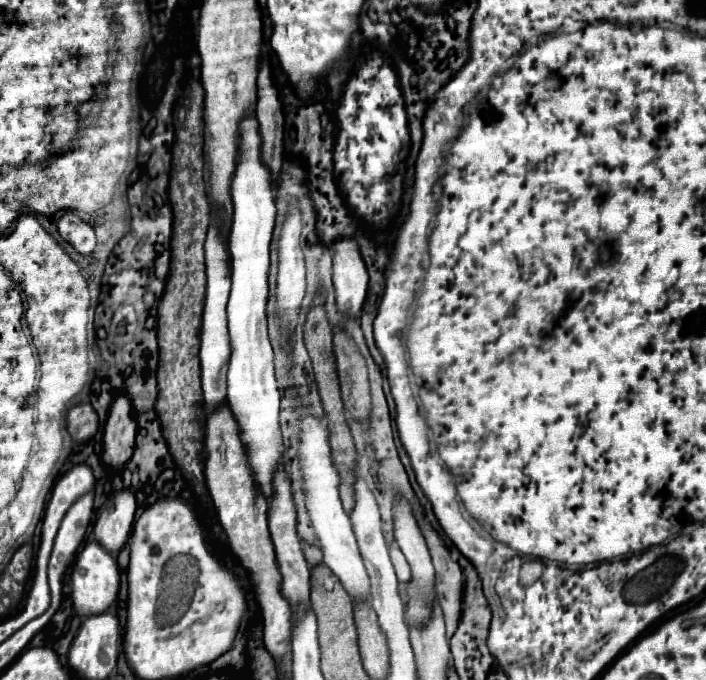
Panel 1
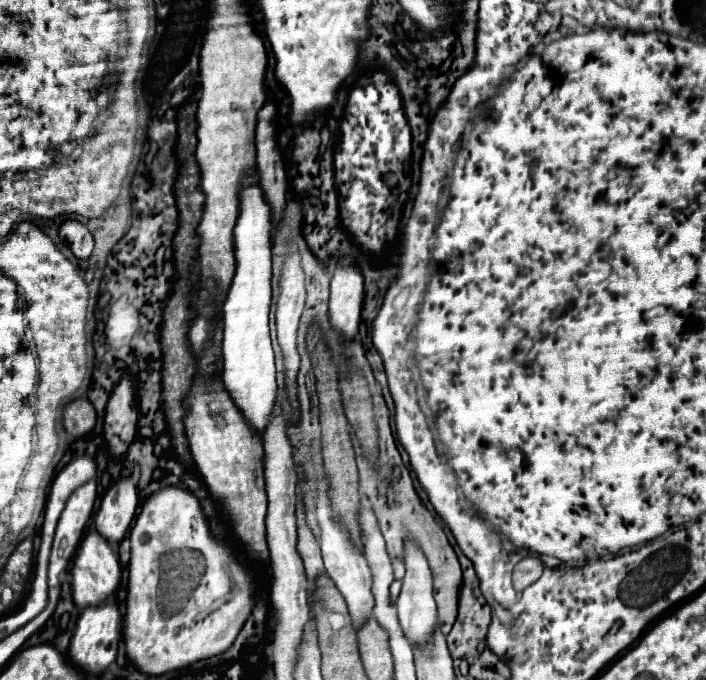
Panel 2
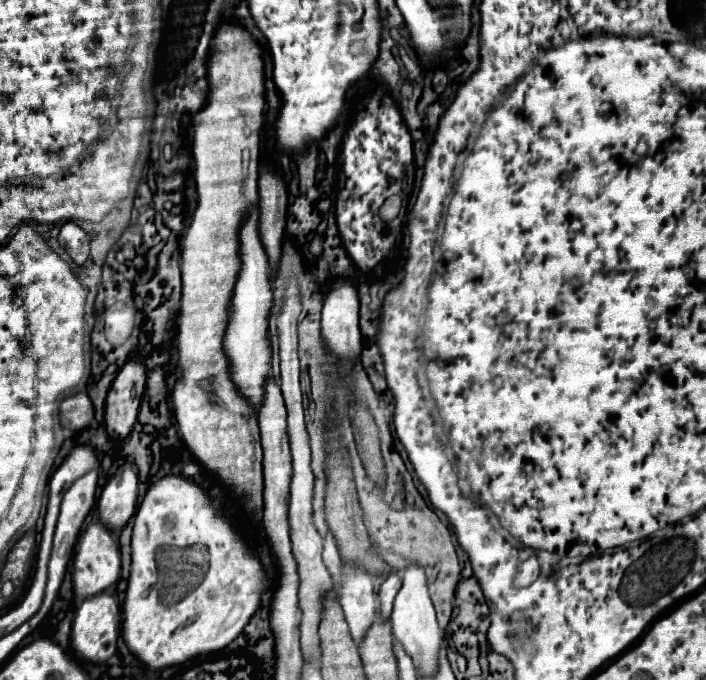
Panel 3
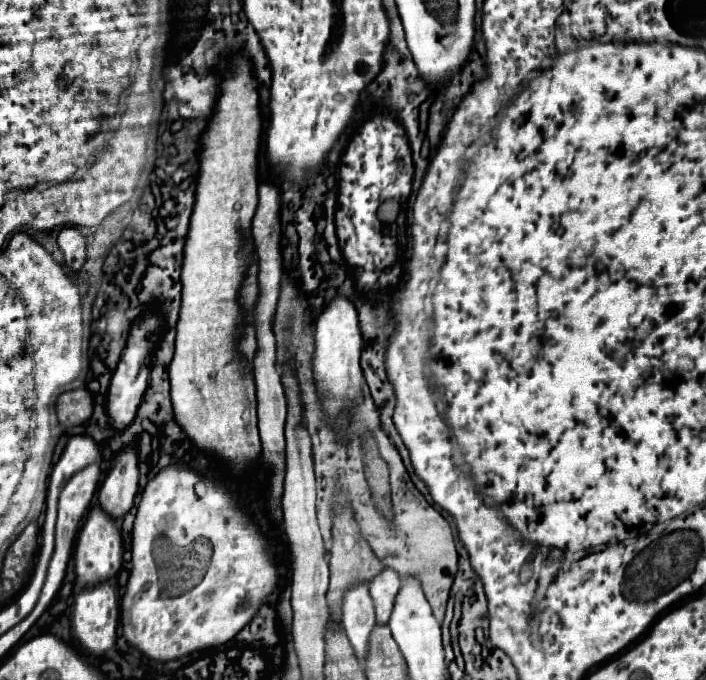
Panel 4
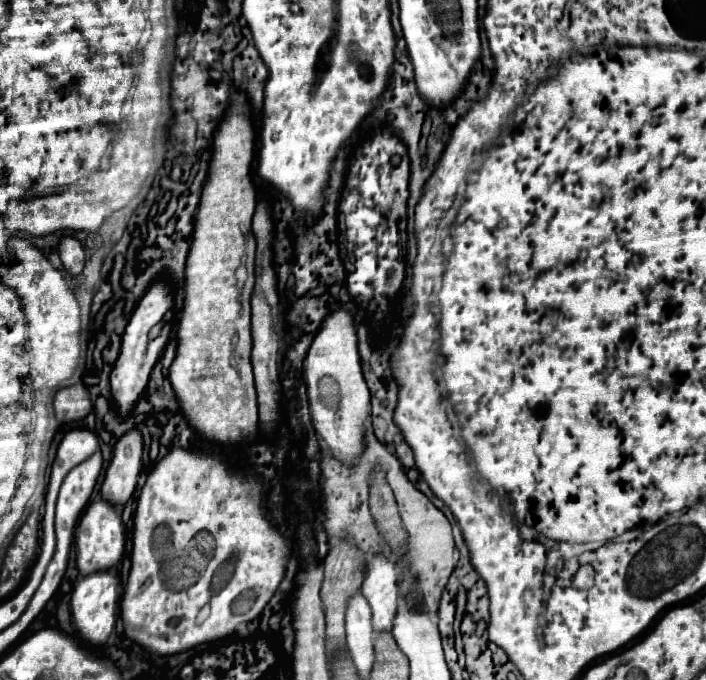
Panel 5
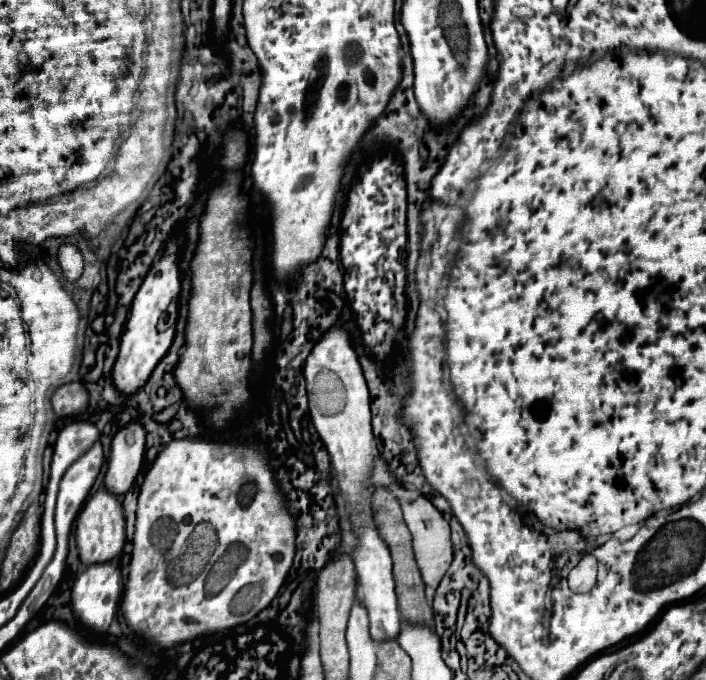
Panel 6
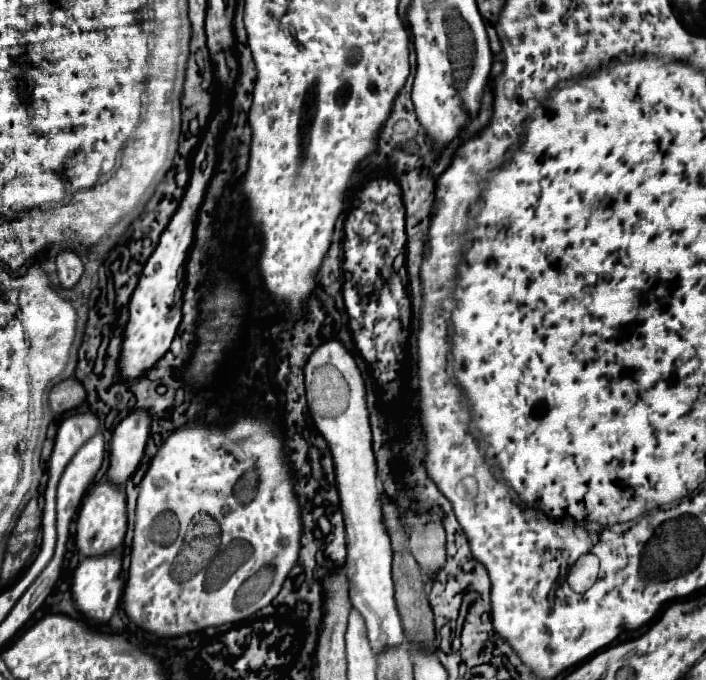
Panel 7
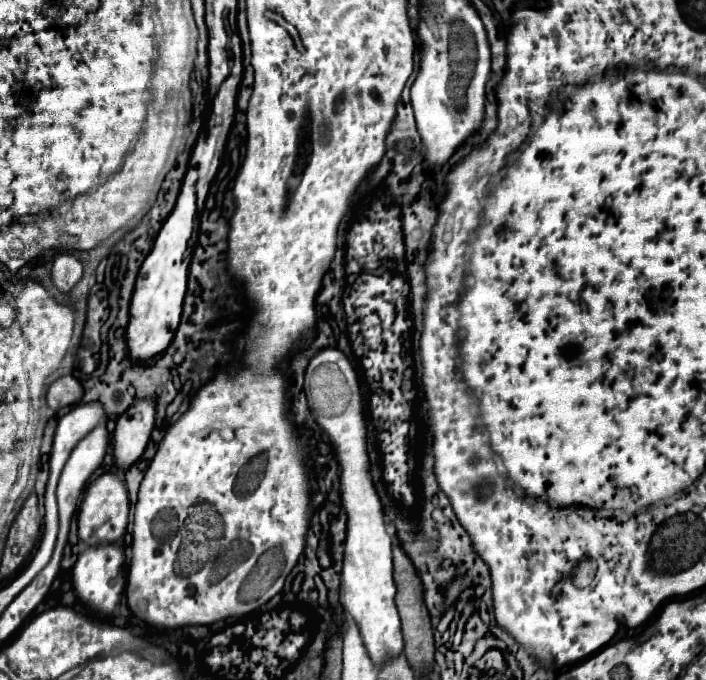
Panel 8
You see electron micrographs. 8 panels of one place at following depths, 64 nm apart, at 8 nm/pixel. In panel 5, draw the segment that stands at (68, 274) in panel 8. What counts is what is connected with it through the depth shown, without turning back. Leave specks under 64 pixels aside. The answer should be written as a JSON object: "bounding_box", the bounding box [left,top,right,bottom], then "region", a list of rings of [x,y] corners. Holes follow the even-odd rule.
{"bounding_box":[58,238,84,276],"region":[[[62,238],[58,250],[60,250],[60,260],[62,260],[66,272],[70,272],[72,276],[78,276],[84,268],[82,244],[76,238]]]}

